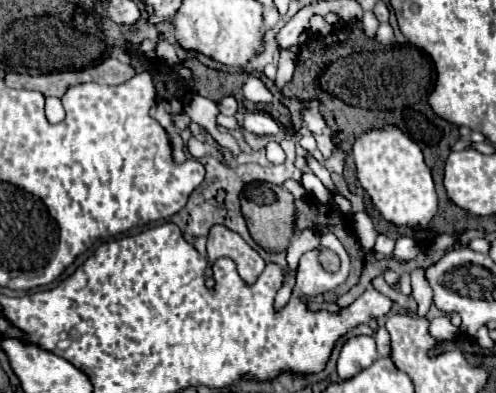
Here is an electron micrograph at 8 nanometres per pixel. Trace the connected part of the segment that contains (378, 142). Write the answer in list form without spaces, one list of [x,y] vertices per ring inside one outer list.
[[[395,128],[369,130],[355,140],[351,154],[357,166],[357,180],[387,222],[407,228],[431,222],[437,212],[437,192],[417,142]]]

